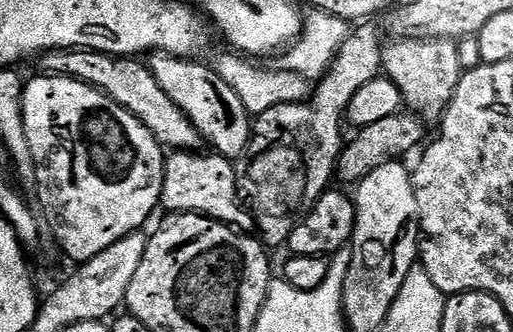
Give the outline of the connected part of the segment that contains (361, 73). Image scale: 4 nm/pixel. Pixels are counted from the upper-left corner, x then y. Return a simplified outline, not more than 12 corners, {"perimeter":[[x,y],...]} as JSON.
{"perimeter":[[359,24],[308,103],[253,118],[238,196],[285,246],[331,188],[346,109],[384,69]]}

